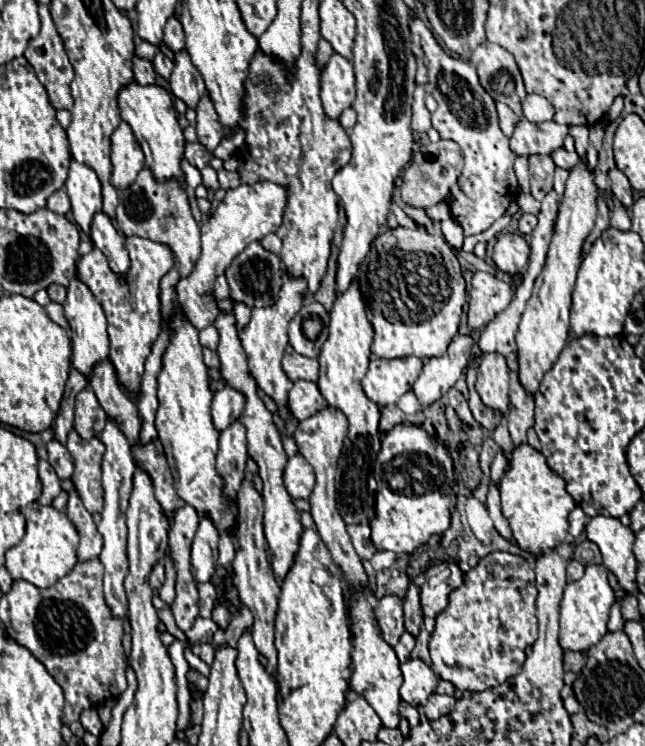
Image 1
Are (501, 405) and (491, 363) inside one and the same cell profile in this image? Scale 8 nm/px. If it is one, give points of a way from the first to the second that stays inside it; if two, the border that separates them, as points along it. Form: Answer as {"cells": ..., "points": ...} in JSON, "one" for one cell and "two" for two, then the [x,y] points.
{"cells":"one","points":[[496,384]]}

